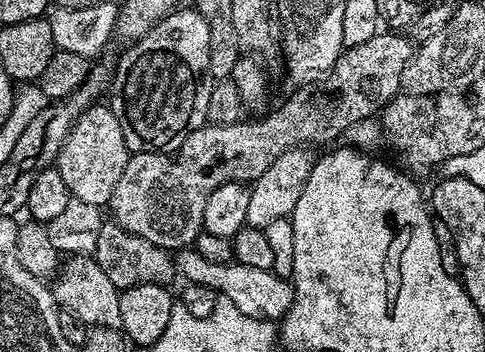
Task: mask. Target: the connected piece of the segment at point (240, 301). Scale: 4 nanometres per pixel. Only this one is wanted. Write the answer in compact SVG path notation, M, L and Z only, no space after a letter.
M194 247L179 250L175 254L176 271L189 285L210 287L223 300L234 303L242 315L259 321L279 322L292 305L292 283L287 277L279 277L271 269L246 267L233 260L231 263L210 263Z

